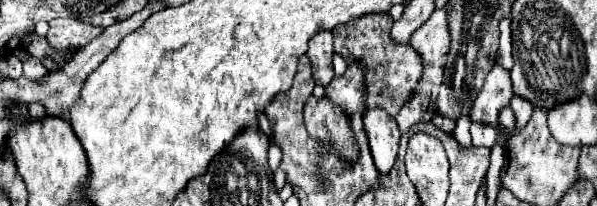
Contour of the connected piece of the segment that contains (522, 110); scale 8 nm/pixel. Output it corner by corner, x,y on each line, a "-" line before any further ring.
513,97
511,99
511,109
515,113
515,129
513,131
507,131
507,139
513,135
513,133
519,133
525,123
531,119
531,113
533,113
533,105
531,103
525,103
525,99
517,99

